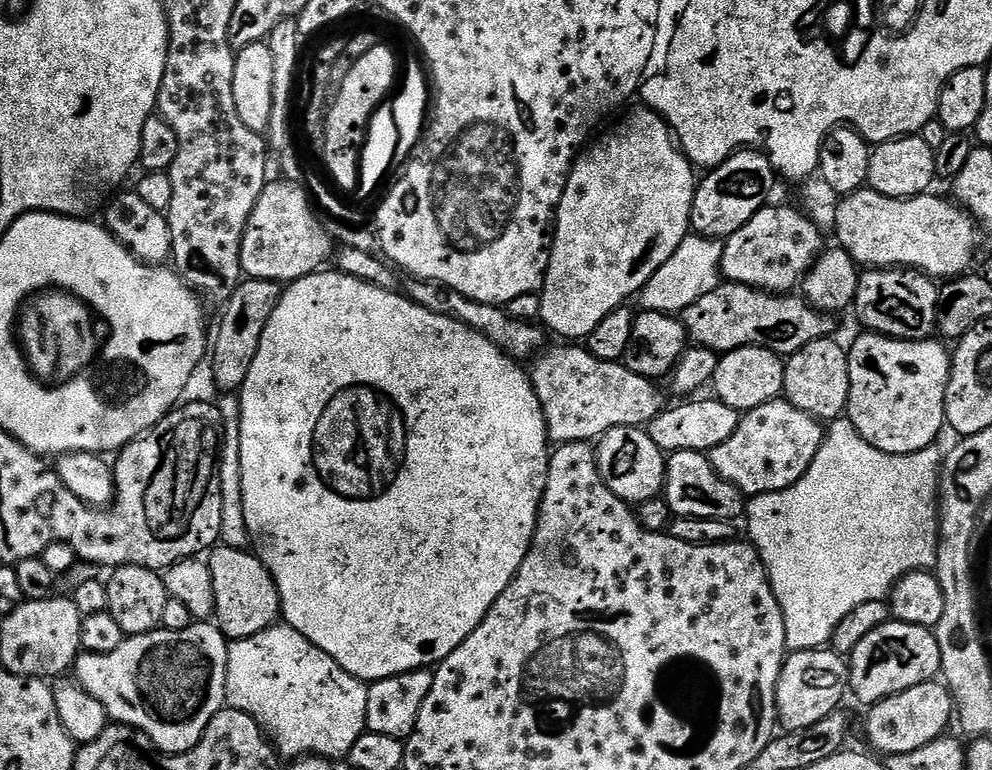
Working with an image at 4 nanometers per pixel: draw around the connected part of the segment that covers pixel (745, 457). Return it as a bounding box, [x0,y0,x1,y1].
[707,398,826,498]

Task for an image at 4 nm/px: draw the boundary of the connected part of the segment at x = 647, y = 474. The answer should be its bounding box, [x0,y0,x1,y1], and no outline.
[595,428,666,506]

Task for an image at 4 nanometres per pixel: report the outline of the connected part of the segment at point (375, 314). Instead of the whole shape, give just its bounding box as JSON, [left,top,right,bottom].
[238,270,550,682]

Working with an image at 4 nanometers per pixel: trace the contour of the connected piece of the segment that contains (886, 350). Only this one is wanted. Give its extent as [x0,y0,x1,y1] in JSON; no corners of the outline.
[847,331,952,456]

